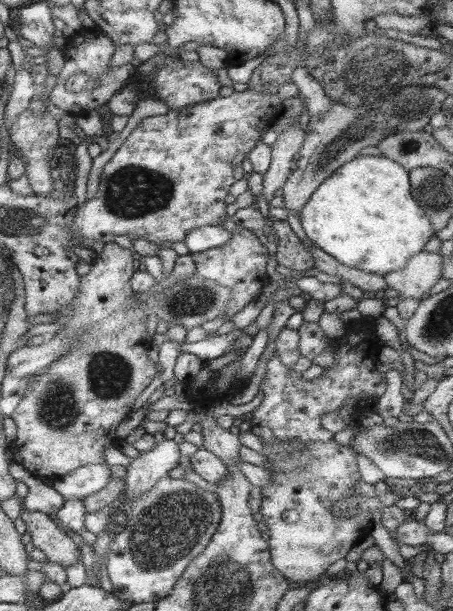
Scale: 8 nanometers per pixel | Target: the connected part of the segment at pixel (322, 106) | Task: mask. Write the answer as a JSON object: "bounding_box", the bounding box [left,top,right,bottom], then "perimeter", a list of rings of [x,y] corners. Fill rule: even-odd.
{"bounding_box":[292,66,332,116],"perimeter":[[[294,66],[292,68],[292,82],[298,86],[298,94],[306,98],[308,116],[310,114],[326,114],[328,112],[332,100],[326,96],[326,92],[322,90],[320,82],[316,82],[312,78],[312,74],[308,72],[308,68]]]}

